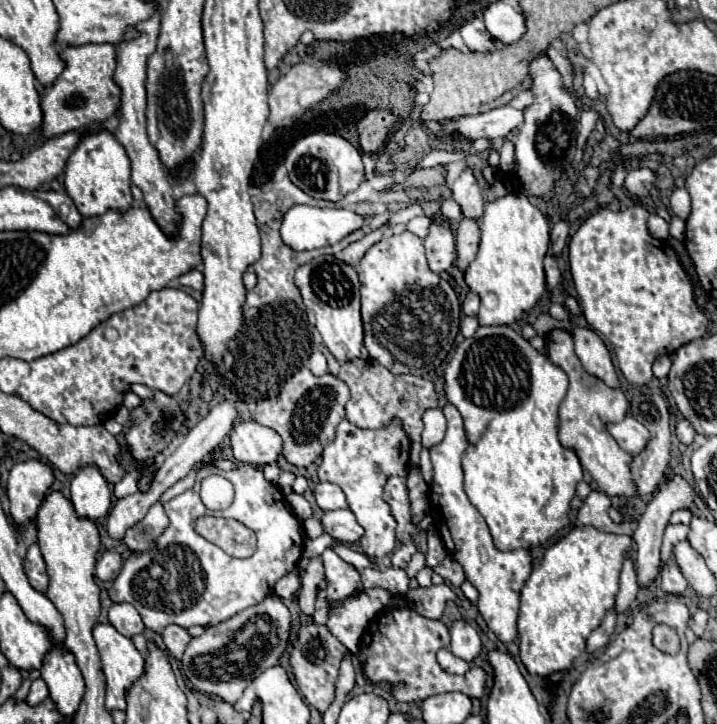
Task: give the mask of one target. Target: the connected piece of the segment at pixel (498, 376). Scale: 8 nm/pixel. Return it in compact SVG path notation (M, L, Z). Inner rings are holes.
M478 326L476 334L472 338L466 338L464 342L460 342L454 350L452 360L448 362L446 370L444 370L444 392L446 398L452 406L458 408L458 412L464 418L464 428L466 428L466 438L468 438L468 448L464 450L462 456L462 468L464 468L464 490L472 502L472 506L484 516L490 534L496 542L496 546L500 550L514 550L514 548L534 548L538 544L544 544L546 540L550 540L560 528L564 528L568 524L568 512L570 512L570 500L574 498L576 492L576 484L582 480L582 466L580 460L576 456L574 450L564 448L558 440L558 406L564 400L568 390L568 376L566 372L552 364L544 354L540 354L528 340L524 340L520 336L520 332L516 332L510 326ZM480 434L480 438L476 442L472 442L472 436Z

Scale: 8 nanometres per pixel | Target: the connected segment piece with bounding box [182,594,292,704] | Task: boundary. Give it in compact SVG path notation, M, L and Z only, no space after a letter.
M270 594L260 604L242 610L226 622L210 626L202 636L194 638L184 652L182 672L196 690L234 704L252 682L252 678L262 674L268 666L278 664L280 656L286 652L290 630L290 610L282 598Z

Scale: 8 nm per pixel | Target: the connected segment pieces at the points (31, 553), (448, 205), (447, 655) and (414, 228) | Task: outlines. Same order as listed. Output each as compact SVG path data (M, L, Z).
M32 544L26 552L26 558L24 558L24 572L32 584L34 590L38 592L46 592L48 588L48 574L46 574L46 564L44 564L44 558L40 554L40 548L38 544Z
M448 198L448 200L444 200L442 202L442 216L444 218L462 218L462 210L460 210L460 206L452 200L452 198Z
M440 650L438 652L438 664L446 670L446 672L450 672L450 674L466 674L468 672L468 664L464 662L464 660L460 660L460 658L456 658L450 650Z
M418 216L418 218L412 218L412 220L408 222L408 230L410 230L412 234L420 236L420 238L426 238L430 222L432 222L432 218L428 218L428 216Z

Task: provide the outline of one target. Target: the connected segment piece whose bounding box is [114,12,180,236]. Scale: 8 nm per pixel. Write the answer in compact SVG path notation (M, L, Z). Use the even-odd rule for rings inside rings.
M156 12L148 22L140 24L140 38L134 38L132 42L122 42L116 46L118 52L118 66L114 80L122 88L122 108L120 108L120 124L114 132L116 140L124 146L130 166L132 166L132 182L142 190L144 202L156 220L156 224L164 230L166 236L174 236L180 226L180 214L176 212L176 200L172 198L172 188L166 176L166 170L162 168L162 162L156 154L156 148L150 144L148 134L146 134L146 60L156 52L156 42L158 42L158 32L160 32L160 12Z

